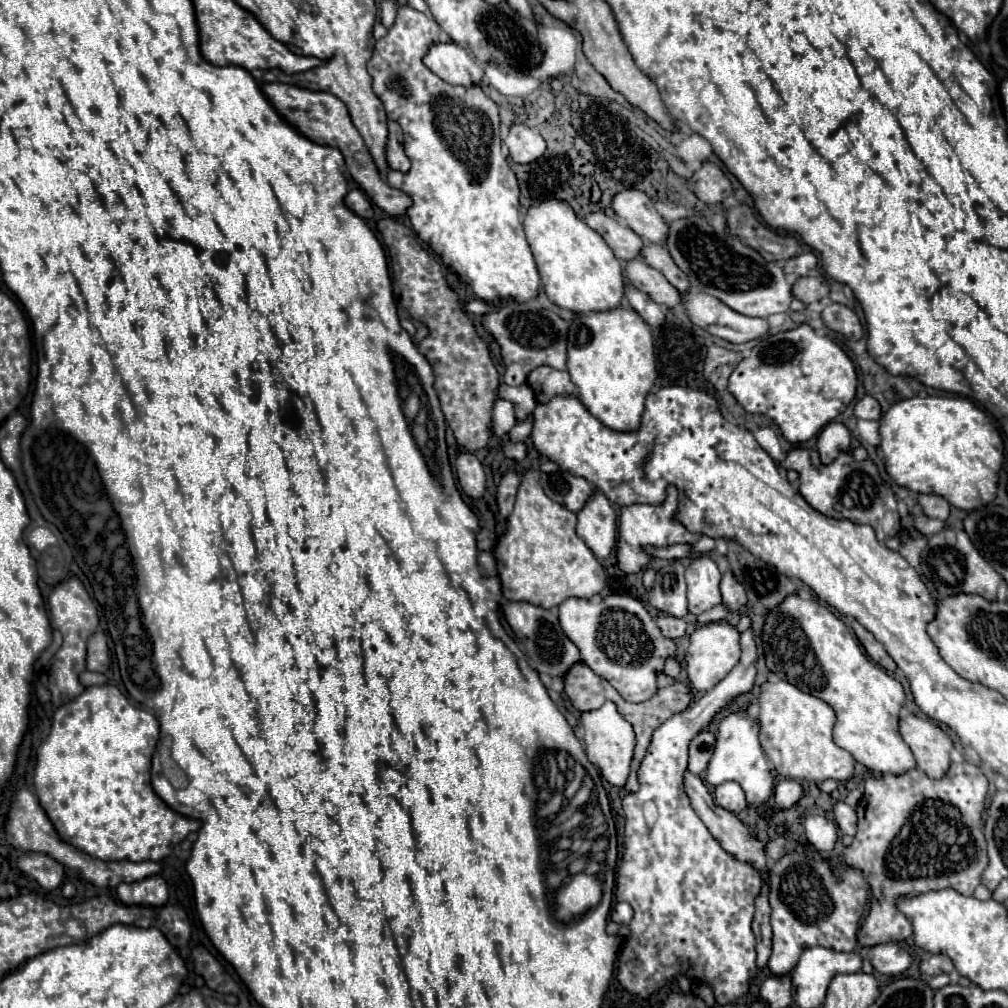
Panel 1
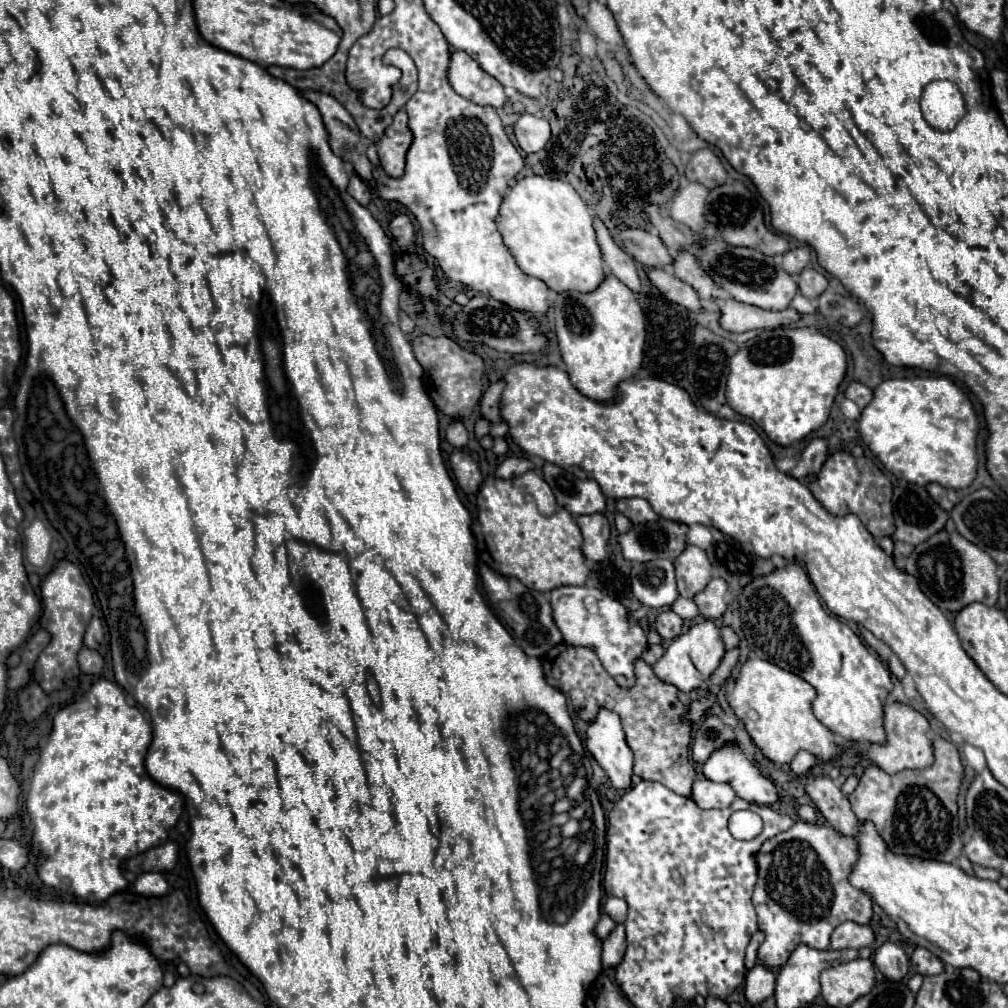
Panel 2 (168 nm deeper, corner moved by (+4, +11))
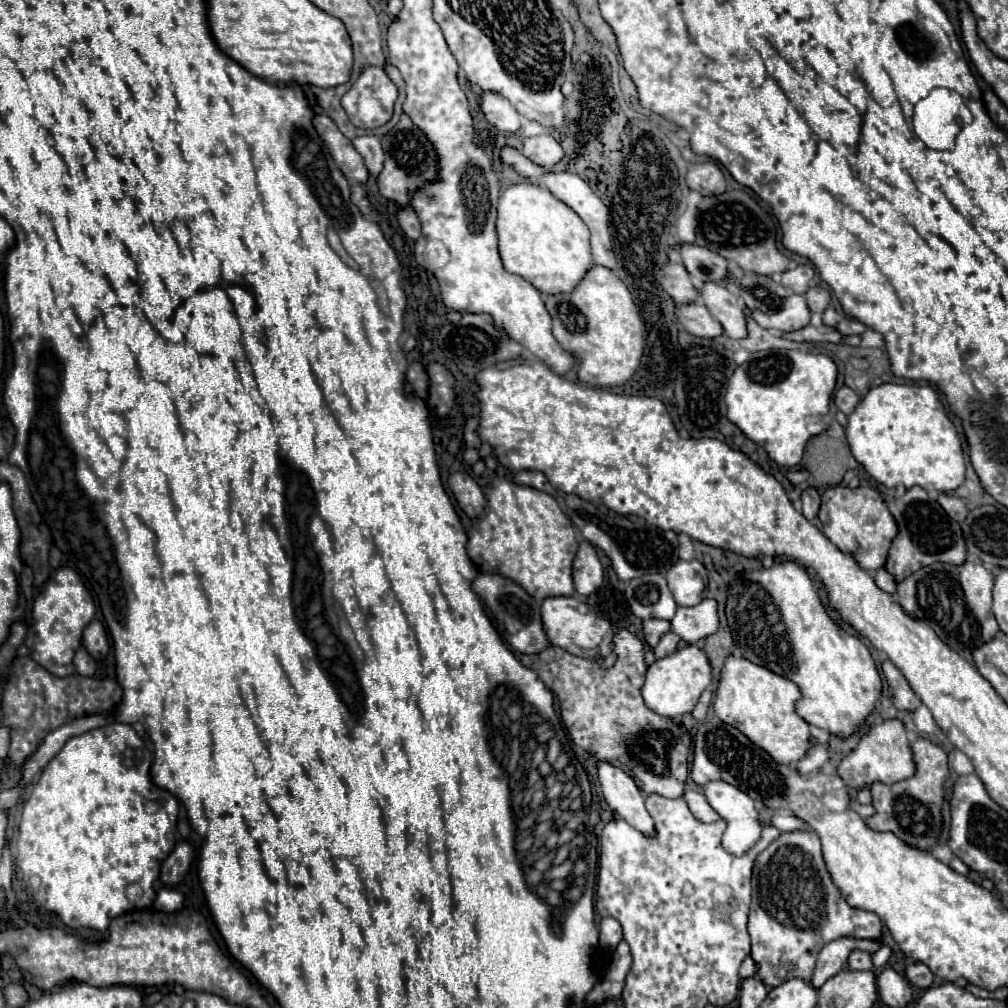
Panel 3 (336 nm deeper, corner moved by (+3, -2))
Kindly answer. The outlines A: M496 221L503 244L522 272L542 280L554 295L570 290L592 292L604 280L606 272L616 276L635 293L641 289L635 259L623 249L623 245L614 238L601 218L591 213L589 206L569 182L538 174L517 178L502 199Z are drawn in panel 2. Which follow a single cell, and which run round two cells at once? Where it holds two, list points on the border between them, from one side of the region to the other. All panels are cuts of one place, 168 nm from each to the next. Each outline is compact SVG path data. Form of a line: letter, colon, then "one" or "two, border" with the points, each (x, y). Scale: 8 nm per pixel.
A: two, border (594, 216), (592, 218), (593, 232), (599, 246), (602, 264), (606, 271)

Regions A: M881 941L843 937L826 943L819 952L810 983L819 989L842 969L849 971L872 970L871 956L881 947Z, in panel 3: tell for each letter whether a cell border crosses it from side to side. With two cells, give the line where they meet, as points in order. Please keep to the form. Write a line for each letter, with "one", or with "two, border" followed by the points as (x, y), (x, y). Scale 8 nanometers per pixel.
A: two, border (871, 955), (868, 952), (855, 949), (847, 957), (846, 967)

